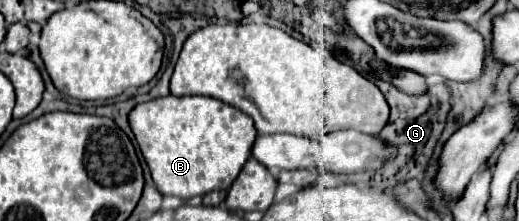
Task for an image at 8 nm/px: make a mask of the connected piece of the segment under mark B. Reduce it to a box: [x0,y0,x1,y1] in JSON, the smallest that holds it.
[129,94,257,200]

